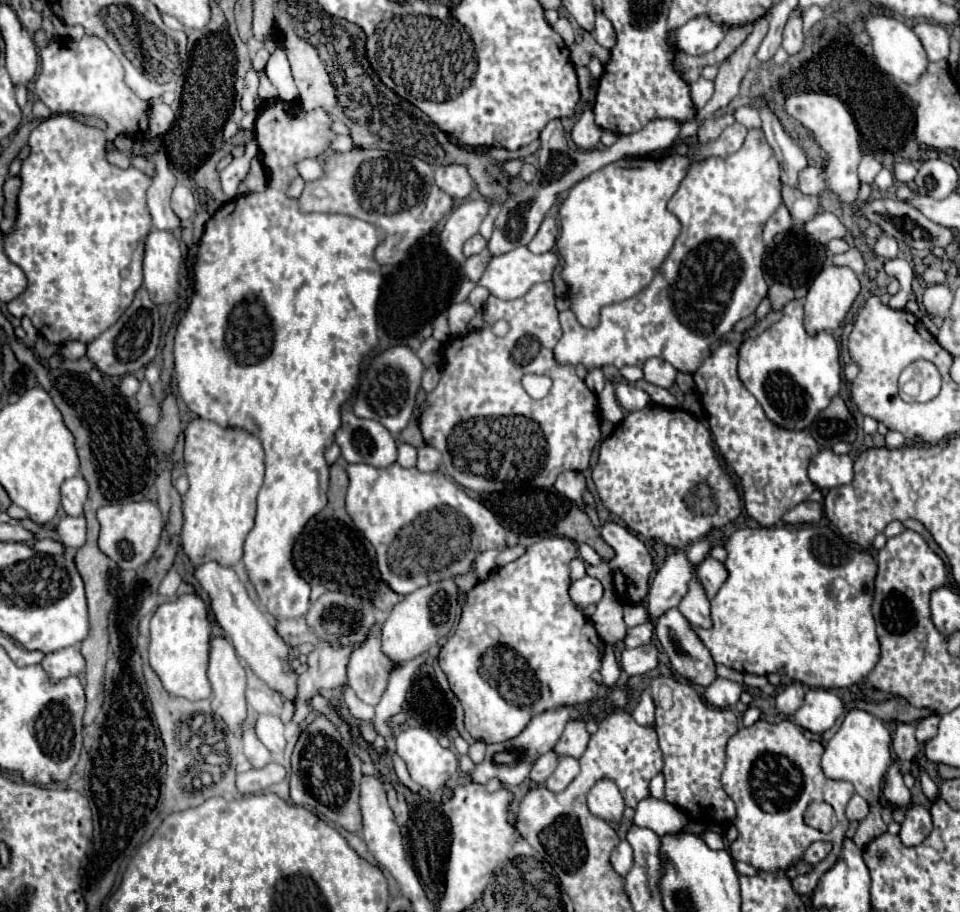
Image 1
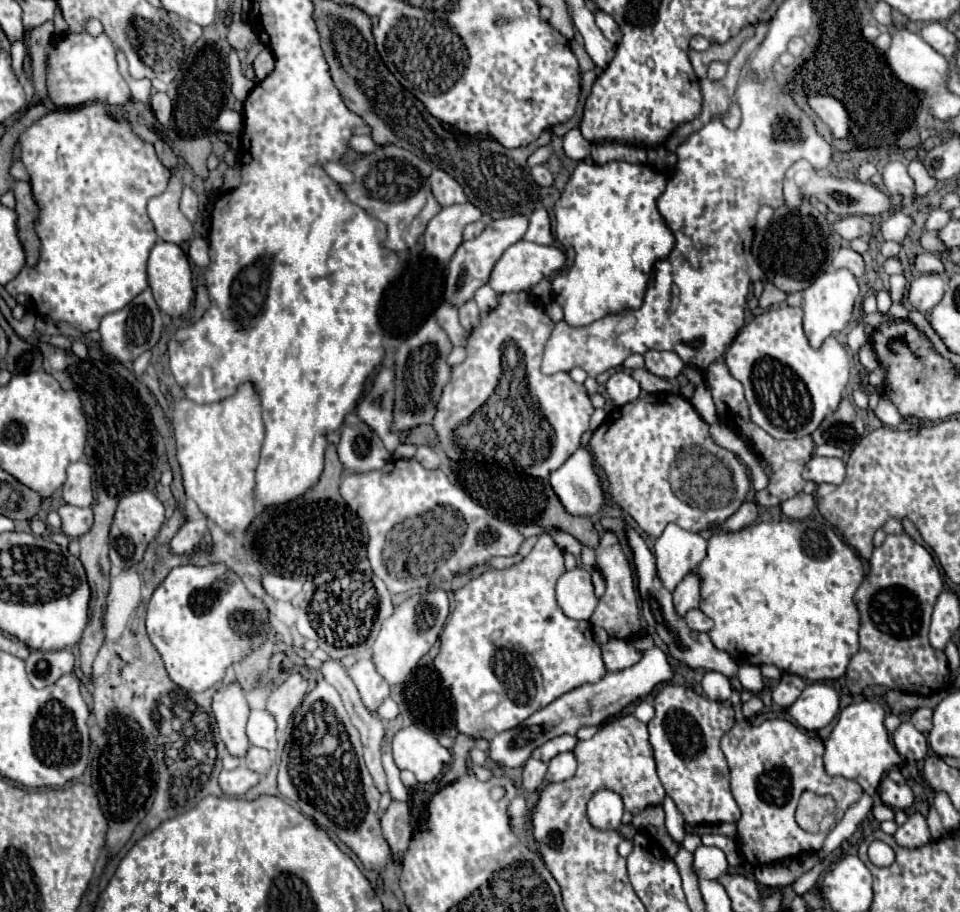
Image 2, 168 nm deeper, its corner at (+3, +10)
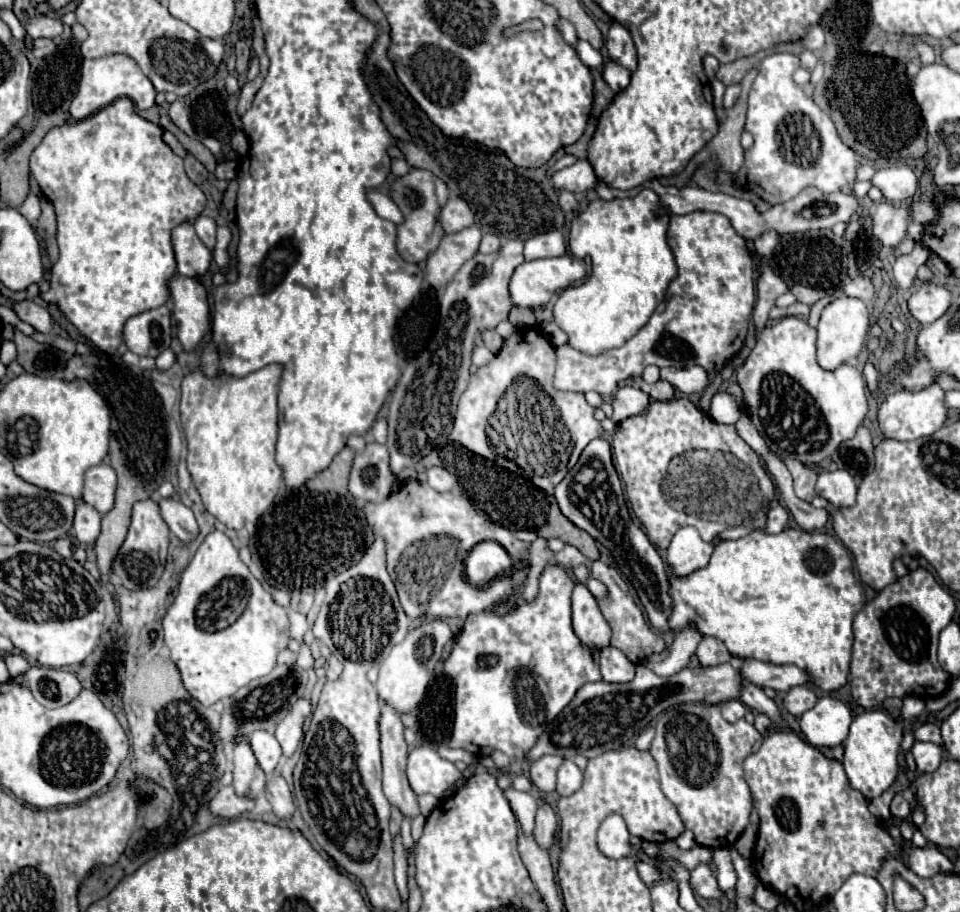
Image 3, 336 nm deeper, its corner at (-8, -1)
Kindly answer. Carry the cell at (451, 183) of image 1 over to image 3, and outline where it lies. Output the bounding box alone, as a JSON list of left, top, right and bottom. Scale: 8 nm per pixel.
[439,196,473,234]

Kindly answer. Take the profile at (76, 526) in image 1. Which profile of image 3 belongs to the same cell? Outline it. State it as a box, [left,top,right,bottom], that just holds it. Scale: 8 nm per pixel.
[73,500,101,544]

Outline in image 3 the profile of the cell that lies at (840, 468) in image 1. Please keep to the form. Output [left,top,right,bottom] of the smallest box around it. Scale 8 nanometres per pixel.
[815,470,855,508]

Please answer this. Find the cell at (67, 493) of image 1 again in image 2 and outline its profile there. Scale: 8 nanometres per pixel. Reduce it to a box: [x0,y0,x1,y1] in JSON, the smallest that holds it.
[62,463,92,507]

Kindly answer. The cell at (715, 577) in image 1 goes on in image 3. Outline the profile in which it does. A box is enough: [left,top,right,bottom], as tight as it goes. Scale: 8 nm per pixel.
[645,626,701,676]

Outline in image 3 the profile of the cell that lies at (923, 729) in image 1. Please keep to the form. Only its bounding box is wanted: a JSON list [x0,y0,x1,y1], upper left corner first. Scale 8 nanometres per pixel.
[915,722,943,744]

